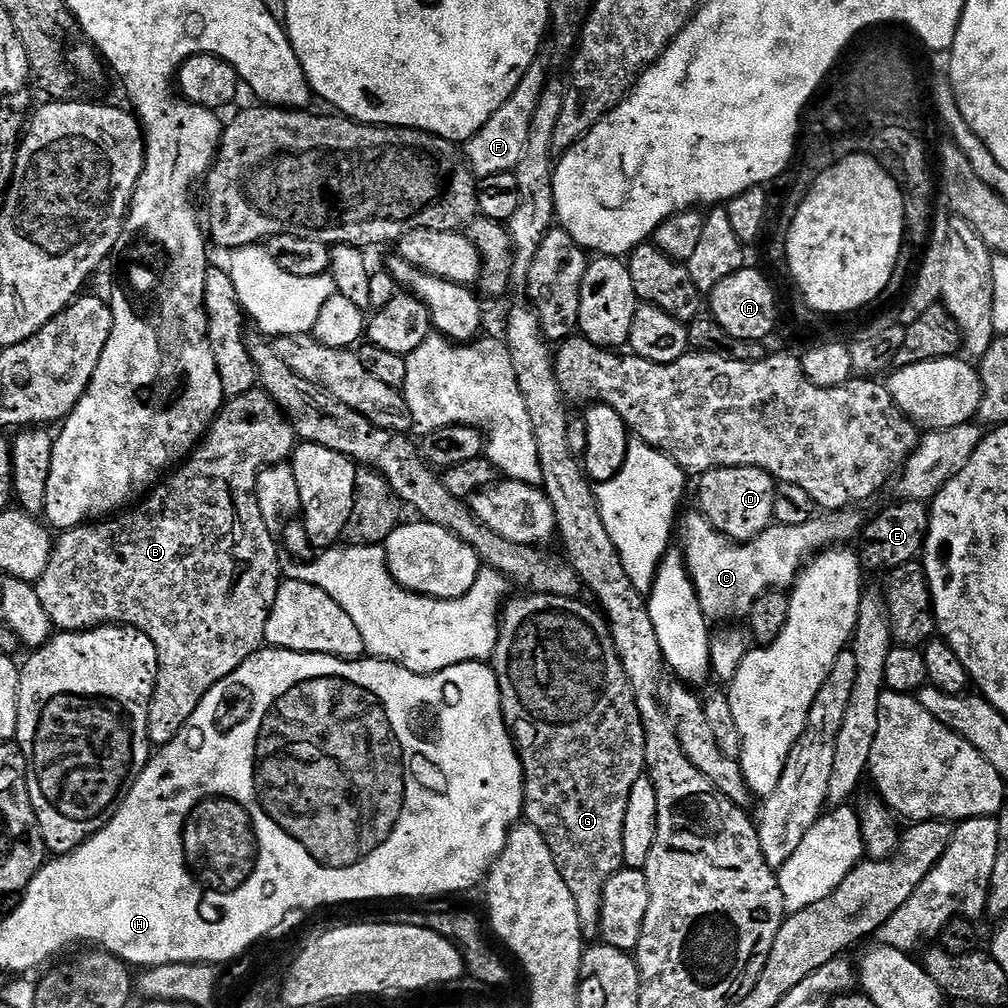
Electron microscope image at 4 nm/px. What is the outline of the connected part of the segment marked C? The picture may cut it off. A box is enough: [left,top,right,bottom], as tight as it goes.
[683,510,862,622]

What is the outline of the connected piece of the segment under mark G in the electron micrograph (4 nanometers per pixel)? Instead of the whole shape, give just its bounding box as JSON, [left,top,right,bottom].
[490,594,646,942]

